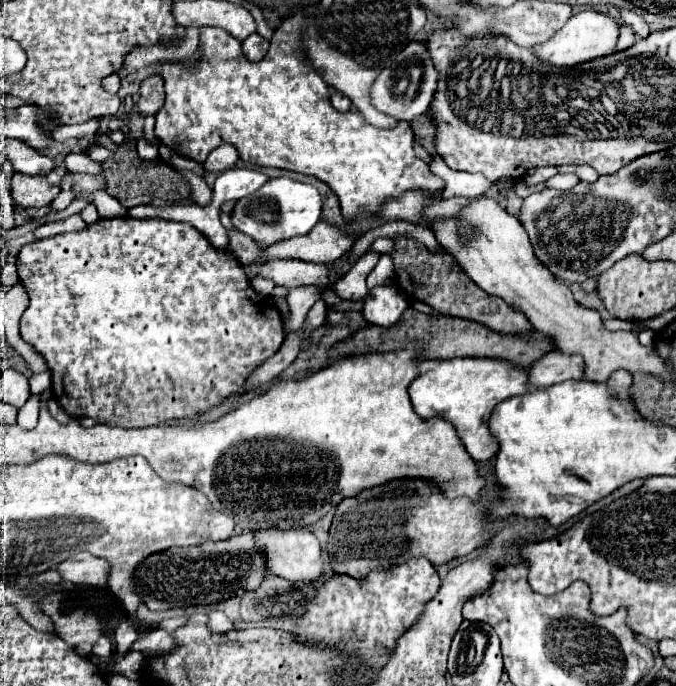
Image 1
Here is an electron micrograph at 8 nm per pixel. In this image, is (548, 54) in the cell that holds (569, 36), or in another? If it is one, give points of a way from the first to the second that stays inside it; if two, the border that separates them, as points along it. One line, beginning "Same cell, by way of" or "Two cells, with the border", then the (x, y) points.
Same cell, by way of (548, 52)

